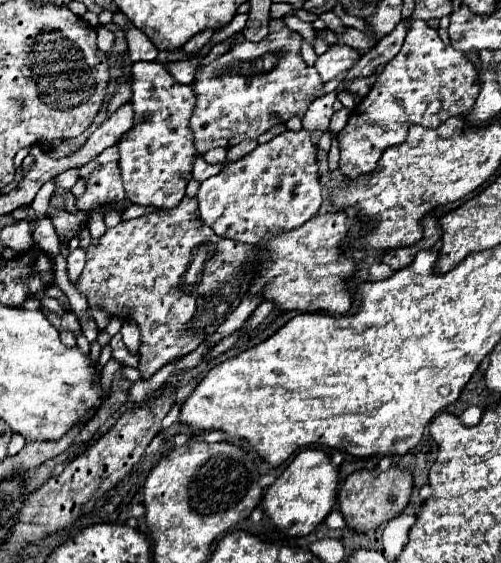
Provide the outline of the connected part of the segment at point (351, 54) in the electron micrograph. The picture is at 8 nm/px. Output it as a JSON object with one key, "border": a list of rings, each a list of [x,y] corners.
{"border":[[[332,44],[324,54],[318,56],[314,68],[318,70],[322,82],[328,82],[328,80],[340,76],[342,72],[346,72],[350,66],[354,66],[360,60],[360,56],[362,54],[350,46]]]}

